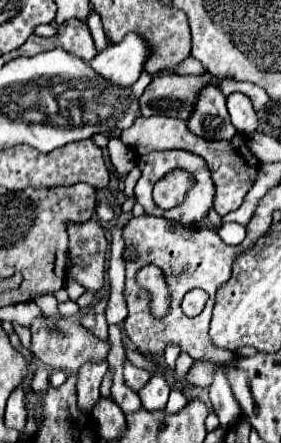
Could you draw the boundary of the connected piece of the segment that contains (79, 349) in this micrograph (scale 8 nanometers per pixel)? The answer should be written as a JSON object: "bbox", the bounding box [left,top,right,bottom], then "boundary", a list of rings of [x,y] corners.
{"bbox":[30,318,110,372],"boundary":[[[42,318],[32,324],[30,332],[32,332],[30,348],[32,348],[34,356],[38,356],[46,366],[50,366],[54,370],[76,372],[82,366],[82,362],[102,360],[102,358],[106,358],[106,354],[110,350],[110,342],[102,342],[102,340],[94,338],[84,326],[80,326],[80,322],[76,318]]]}

